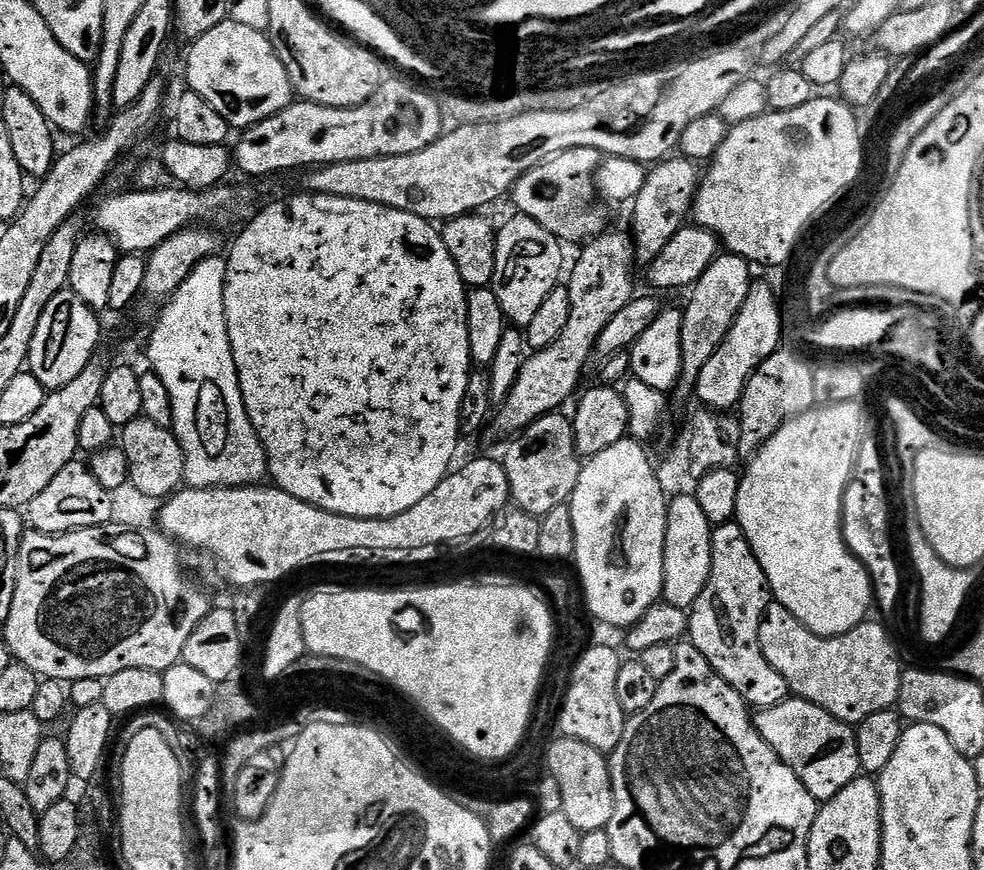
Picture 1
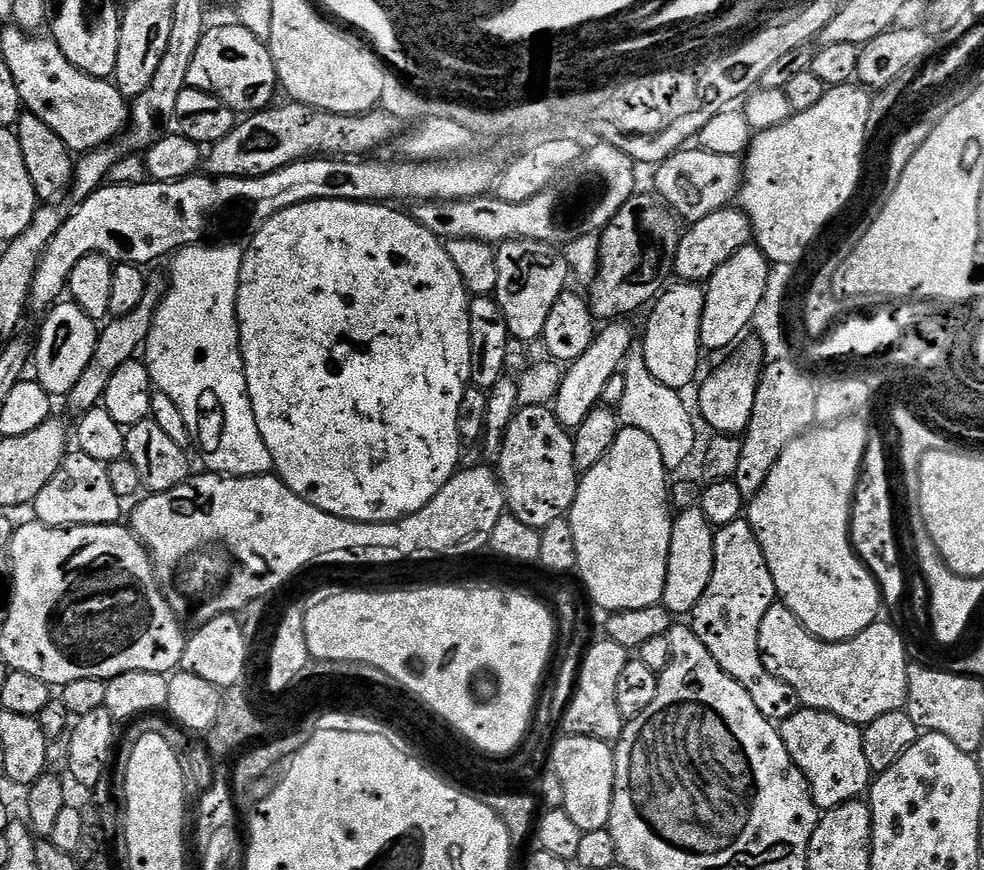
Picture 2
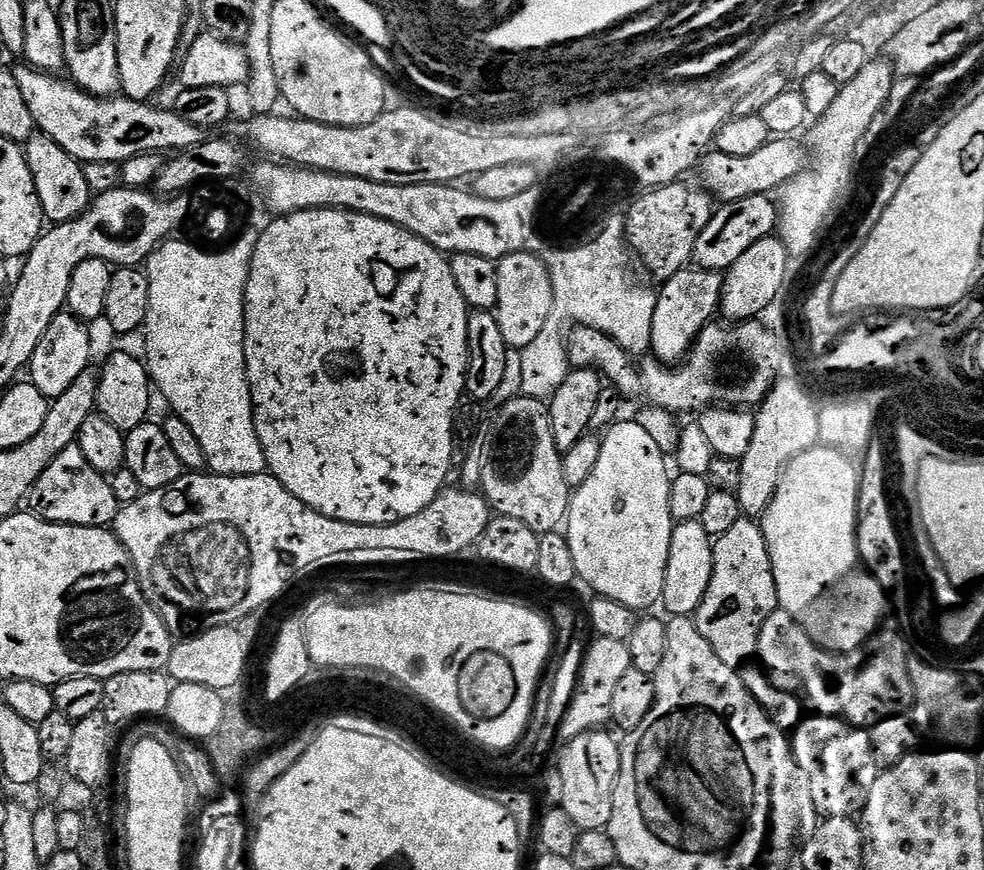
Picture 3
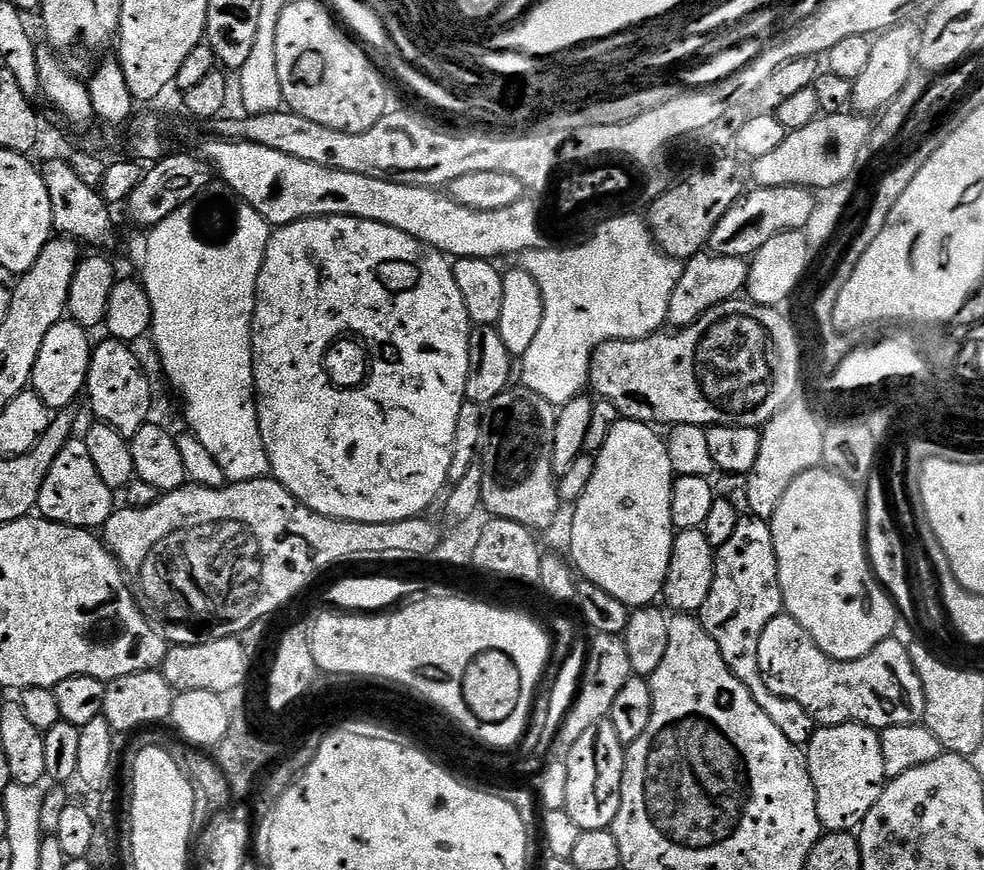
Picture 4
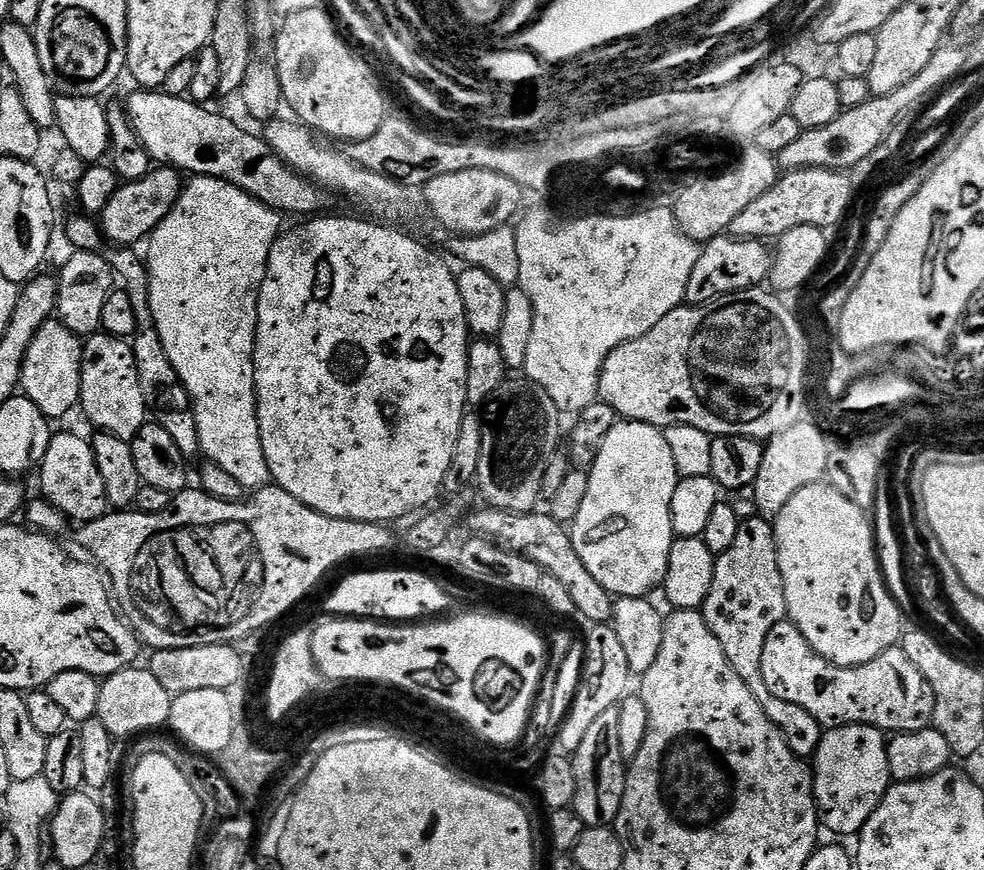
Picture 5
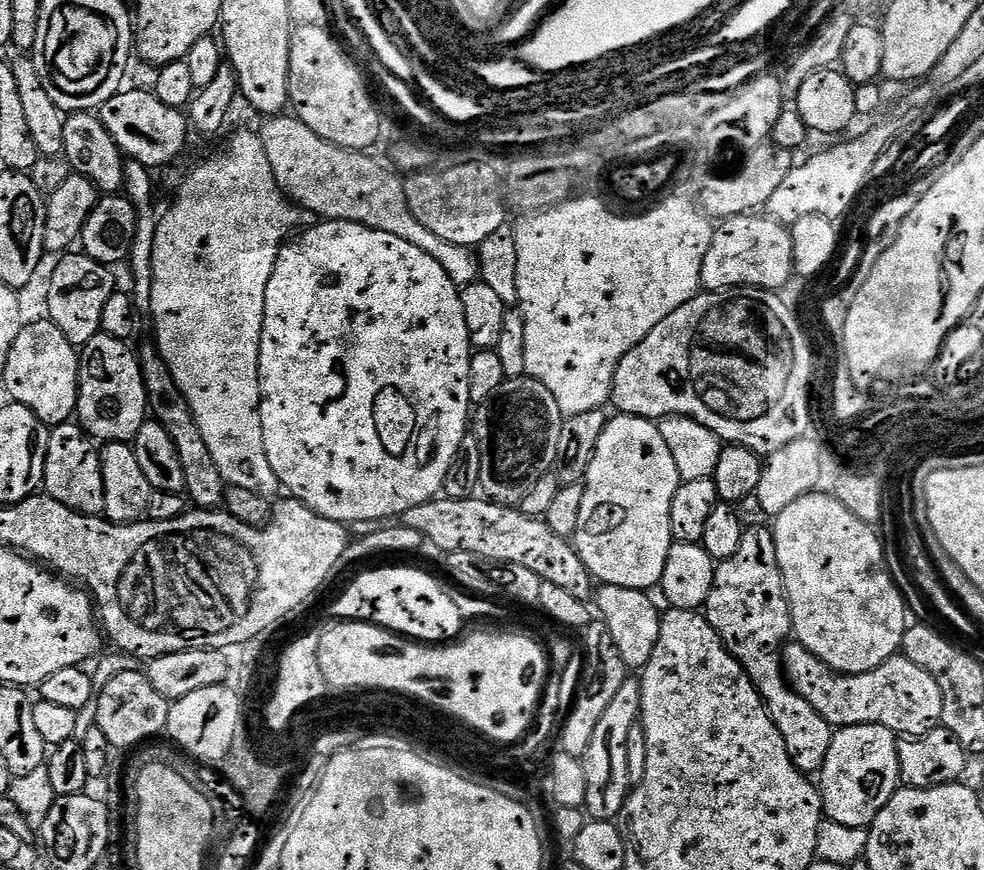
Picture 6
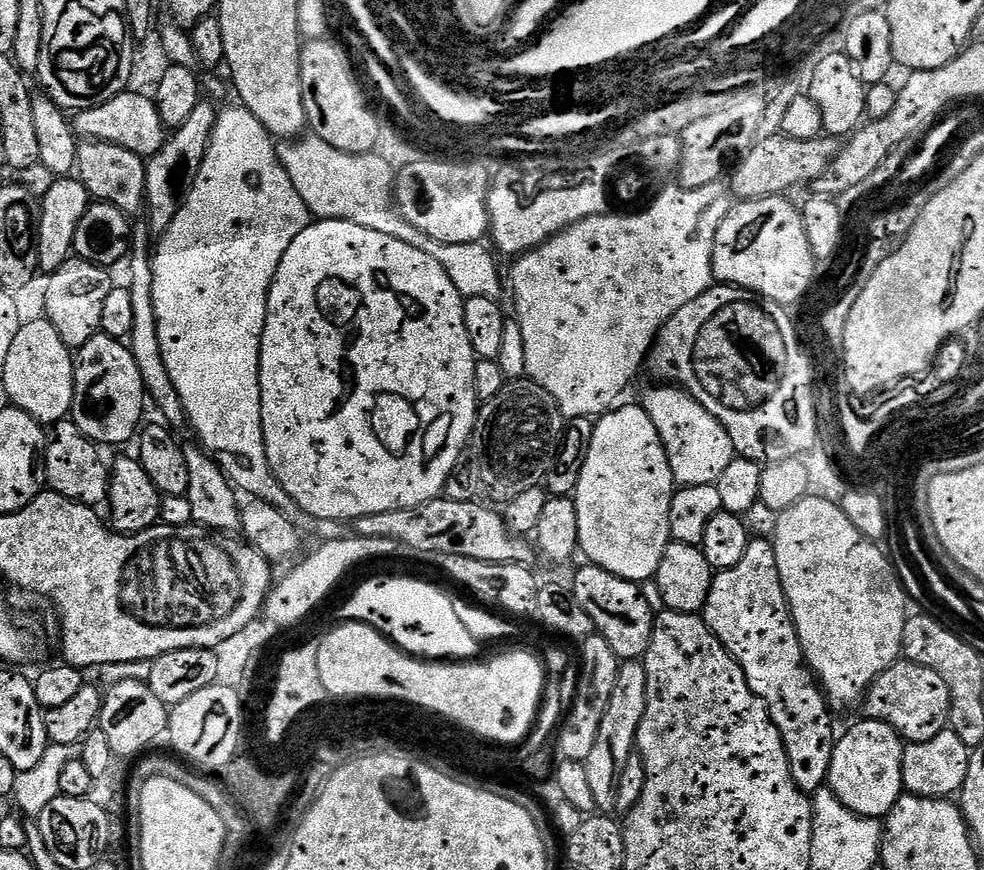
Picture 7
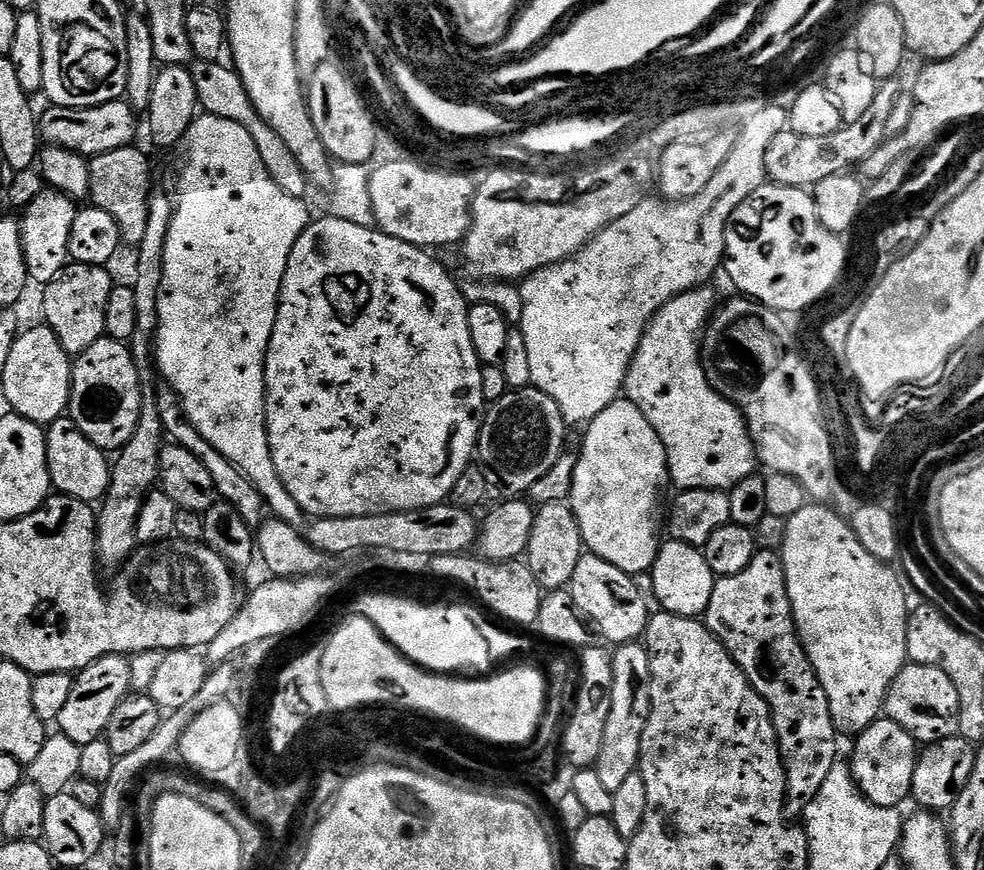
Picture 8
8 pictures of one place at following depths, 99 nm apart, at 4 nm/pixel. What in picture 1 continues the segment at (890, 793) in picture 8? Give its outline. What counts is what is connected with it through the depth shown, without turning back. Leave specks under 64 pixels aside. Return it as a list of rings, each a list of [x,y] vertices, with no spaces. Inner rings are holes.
[[[789,698],[778,706],[759,709],[754,716],[758,734],[798,774],[818,802],[834,798],[838,790],[850,786],[861,775],[856,734],[851,724],[843,724],[826,710],[799,698]]]

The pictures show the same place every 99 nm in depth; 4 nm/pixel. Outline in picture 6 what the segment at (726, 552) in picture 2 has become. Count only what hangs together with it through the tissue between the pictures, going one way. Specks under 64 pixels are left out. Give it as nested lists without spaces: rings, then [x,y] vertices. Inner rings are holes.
[[[771,527],[745,528],[738,551],[717,563],[714,586],[702,612],[764,699],[774,726],[778,726],[778,734],[782,734],[782,742],[786,742],[790,762],[794,762],[799,772],[819,773],[830,751],[834,729],[806,698],[797,696],[789,688],[784,676],[782,649],[793,635],[792,615]]]

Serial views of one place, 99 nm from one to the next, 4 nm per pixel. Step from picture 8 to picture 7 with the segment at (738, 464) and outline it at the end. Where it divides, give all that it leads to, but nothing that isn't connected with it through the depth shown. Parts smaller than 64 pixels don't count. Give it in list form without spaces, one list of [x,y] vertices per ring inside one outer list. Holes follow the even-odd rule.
[[[675,386],[656,387],[660,388],[652,388],[645,394],[642,407],[645,414],[650,418],[650,422],[654,422],[654,430],[658,430],[660,441],[666,450],[666,458],[670,462],[672,477],[676,479],[677,485],[685,488],[702,486],[703,484],[715,484],[718,478],[722,478],[722,474],[726,471],[726,466],[730,466],[730,462],[737,459],[736,447],[730,438],[730,434],[726,434],[722,422],[718,422],[718,418],[714,418],[714,414],[710,414],[705,410],[684,389]]]

